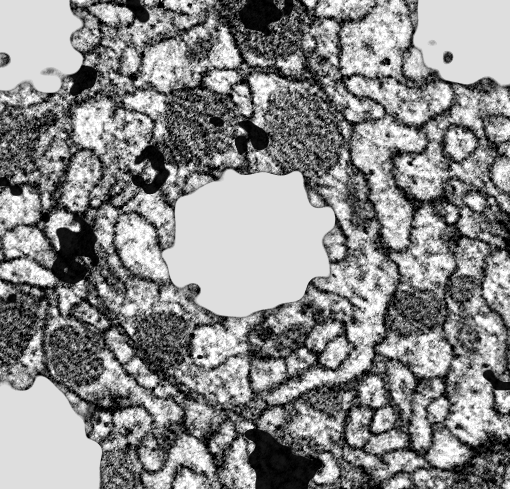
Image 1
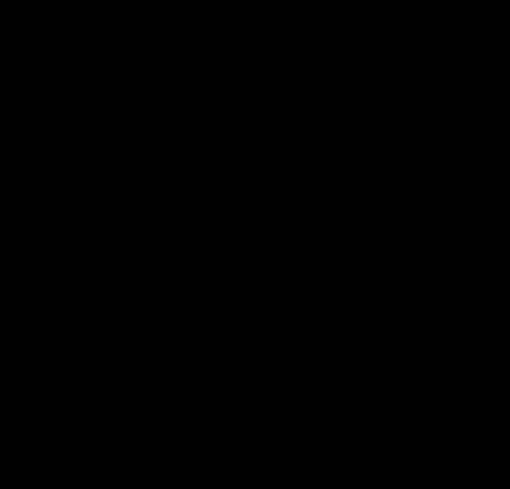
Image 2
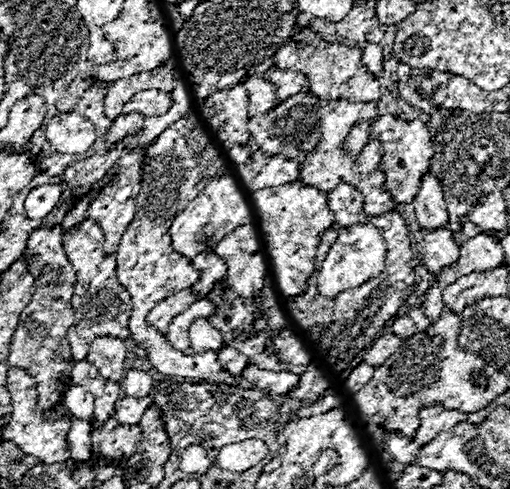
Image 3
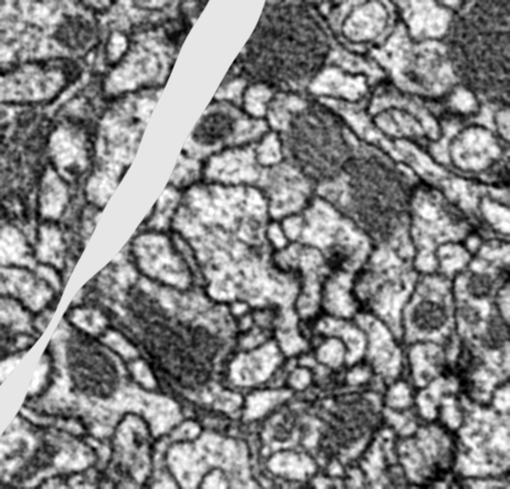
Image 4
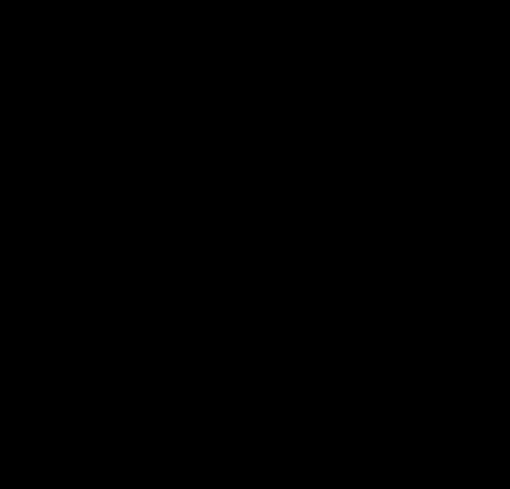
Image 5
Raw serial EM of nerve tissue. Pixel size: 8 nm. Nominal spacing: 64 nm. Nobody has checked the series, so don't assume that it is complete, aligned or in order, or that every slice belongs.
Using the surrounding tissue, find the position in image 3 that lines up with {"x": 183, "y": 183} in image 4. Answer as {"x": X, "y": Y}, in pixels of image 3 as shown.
{"x": 326, "y": 184}

